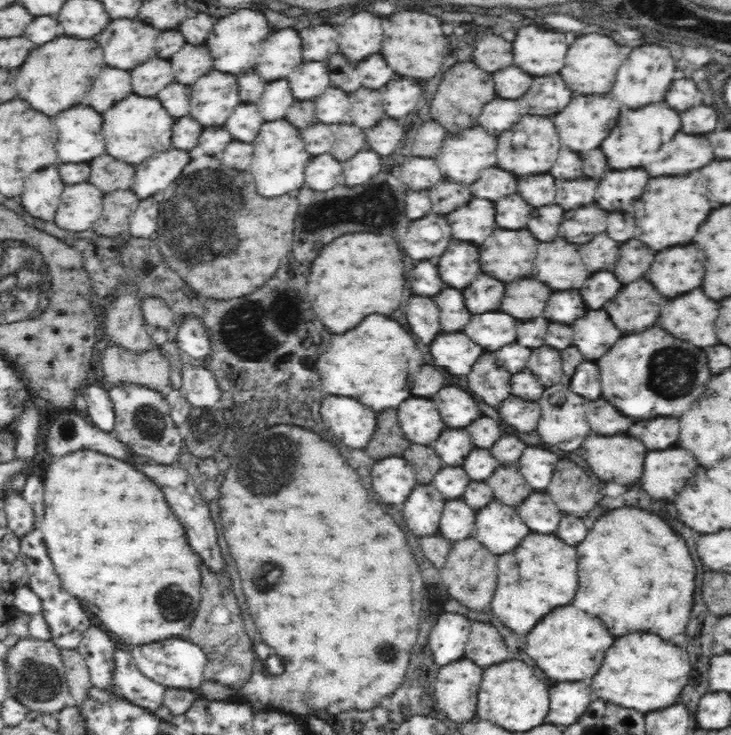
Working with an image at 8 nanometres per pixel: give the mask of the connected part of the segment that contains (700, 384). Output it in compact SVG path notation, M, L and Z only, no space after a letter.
M648 328L642 334L620 338L600 360L602 398L616 406L624 416L682 416L704 392L710 370L700 348L676 340L662 328Z

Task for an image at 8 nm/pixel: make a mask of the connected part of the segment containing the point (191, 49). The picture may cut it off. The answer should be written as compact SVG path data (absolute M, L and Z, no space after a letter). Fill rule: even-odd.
M186 44L180 52L170 58L174 80L182 84L192 84L198 76L212 70L212 56L204 46Z

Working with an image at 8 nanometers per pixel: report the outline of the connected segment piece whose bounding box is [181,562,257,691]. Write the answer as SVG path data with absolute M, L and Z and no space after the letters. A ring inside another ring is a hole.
M200 562L200 584L202 584L202 602L198 612L193 616L194 620L185 628L182 633L184 640L199 644L207 656L204 677L211 681L218 681L227 684L235 691L241 685L250 672L254 671L257 662L244 621L240 615L238 600L232 594L232 580L226 572L226 566L219 571L204 562Z

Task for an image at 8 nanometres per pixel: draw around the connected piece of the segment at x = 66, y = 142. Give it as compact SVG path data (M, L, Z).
M76 106L54 116L52 138L60 162L90 162L104 154L104 136L100 136L102 116L88 108Z

